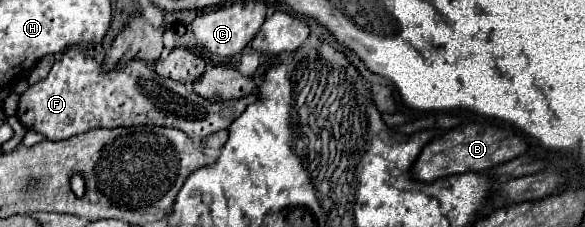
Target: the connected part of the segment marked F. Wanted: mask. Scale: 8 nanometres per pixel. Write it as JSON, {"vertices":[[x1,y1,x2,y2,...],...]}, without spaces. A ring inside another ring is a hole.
{"vertices":[[77,47,63,53,63,57,53,65,47,79,31,85,21,97,17,107,17,119,25,129,37,131,45,135,51,141,69,139,73,135,87,133,91,129,115,129,115,127,135,127,135,125,163,125,173,127,189,137,207,137,211,133,217,133,221,129,229,129,229,125,245,111,247,105,259,101,259,93,233,99,233,101,209,101,201,95,187,91,183,83,173,83,173,79,161,79,155,75,153,67,145,65,143,61,133,61,127,67,121,67,111,73,101,71,101,63,97,63,93,57,83,55]]}

